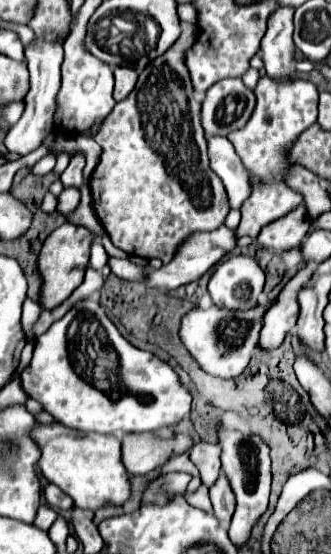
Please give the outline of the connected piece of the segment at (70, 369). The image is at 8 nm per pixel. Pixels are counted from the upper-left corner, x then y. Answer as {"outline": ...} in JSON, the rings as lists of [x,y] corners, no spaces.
{"outline":[[[96,300],[78,302],[64,318],[54,322],[48,332],[38,336],[34,344],[34,358],[20,374],[22,388],[64,426],[84,432],[120,436],[122,432],[152,432],[164,426],[172,426],[190,414],[192,396],[172,366],[158,356],[132,346],[118,332],[114,322],[104,314]]]}

